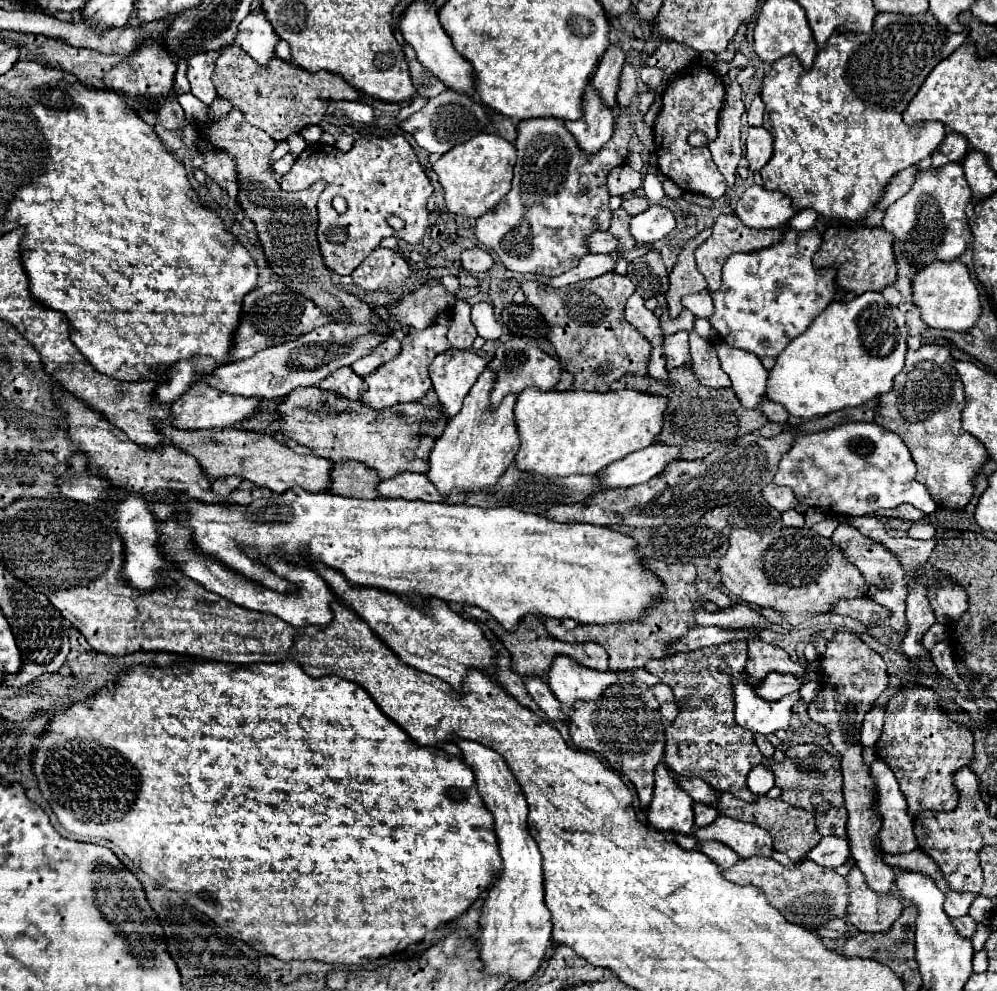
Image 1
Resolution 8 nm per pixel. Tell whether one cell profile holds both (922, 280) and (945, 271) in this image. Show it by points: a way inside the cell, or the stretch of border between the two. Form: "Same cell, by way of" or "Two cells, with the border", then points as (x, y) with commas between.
Same cell, by way of (932, 270)

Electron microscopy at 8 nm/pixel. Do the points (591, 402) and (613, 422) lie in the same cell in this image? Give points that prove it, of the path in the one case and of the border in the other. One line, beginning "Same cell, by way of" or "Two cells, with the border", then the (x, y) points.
Same cell, by way of (600, 416)

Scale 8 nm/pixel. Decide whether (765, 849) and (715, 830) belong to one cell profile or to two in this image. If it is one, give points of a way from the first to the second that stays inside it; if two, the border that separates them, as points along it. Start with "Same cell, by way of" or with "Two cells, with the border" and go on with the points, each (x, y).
Same cell, by way of (759, 850), (742, 839)

